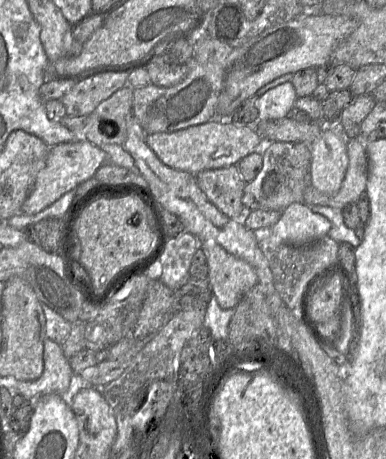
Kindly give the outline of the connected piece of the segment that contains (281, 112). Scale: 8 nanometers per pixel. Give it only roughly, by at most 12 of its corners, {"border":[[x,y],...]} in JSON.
{"border":[[291,81],[260,96],[259,121],[287,117],[297,99]]}

